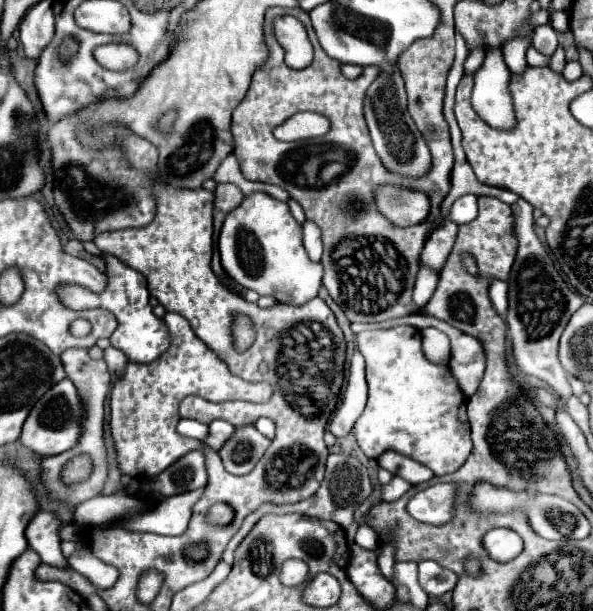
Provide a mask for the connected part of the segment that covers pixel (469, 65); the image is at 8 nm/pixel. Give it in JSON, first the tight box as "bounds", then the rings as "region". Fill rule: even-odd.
{"bounds":[464,48,485,74],"region":[[[483,48],[473,49],[464,64],[465,74],[474,74],[482,65],[484,57],[485,50]]]}

